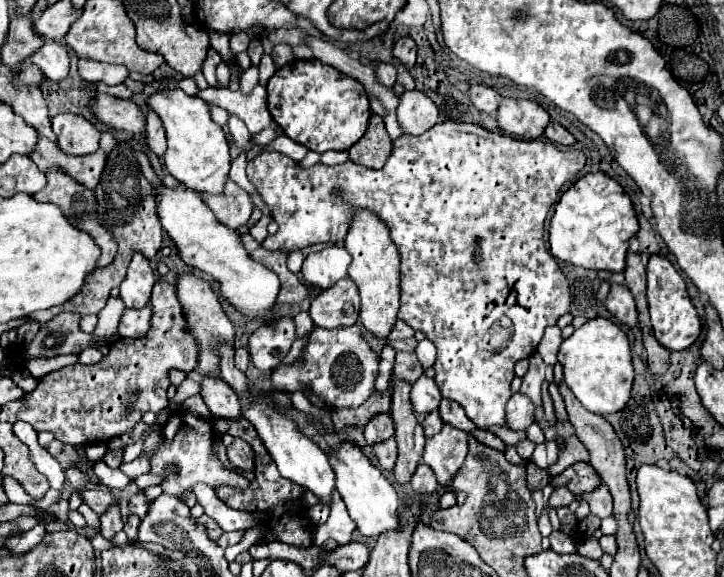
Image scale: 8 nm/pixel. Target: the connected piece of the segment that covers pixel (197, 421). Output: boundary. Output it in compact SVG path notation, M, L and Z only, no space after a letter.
M174 412L168 422L162 428L162 442L158 448L144 452L144 456L150 462L150 474L162 474L164 480L160 482L160 488L164 494L182 496L184 492L192 492L192 486L202 482L210 488L218 488L218 484L230 484L230 488L248 488L250 480L226 470L218 456L212 452L214 444L214 430L212 424L200 416L194 416L188 412L188 422L184 420L182 412Z

